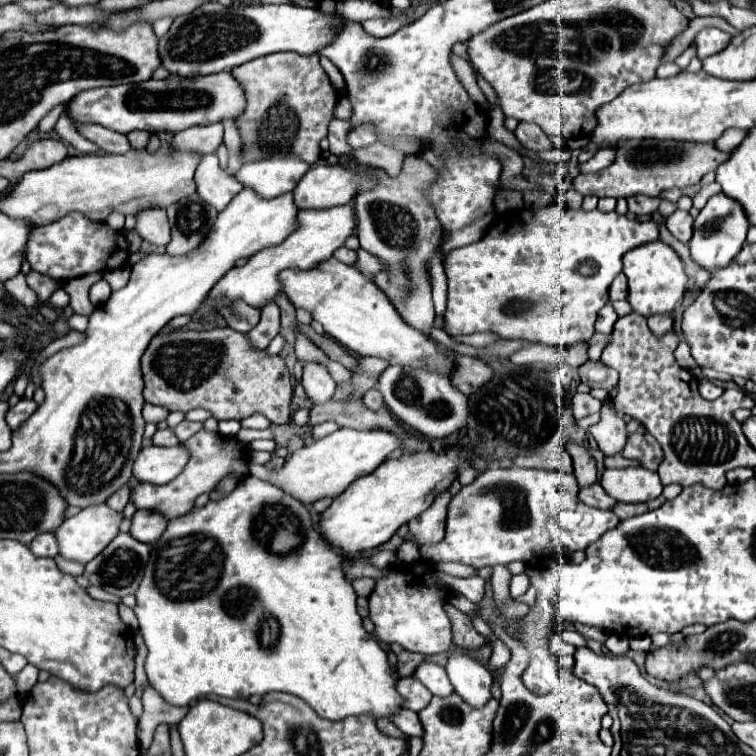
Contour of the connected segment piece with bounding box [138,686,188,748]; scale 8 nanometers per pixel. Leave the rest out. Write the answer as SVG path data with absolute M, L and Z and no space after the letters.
M148 686L144 690L142 704L144 704L144 714L138 720L138 738L140 738L142 748L148 748L152 744L158 724L178 724L188 712L188 708L166 706L166 702L162 702L162 698L158 698L158 694L152 686Z

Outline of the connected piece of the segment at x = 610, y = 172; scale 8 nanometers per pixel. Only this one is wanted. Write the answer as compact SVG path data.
M628 140L618 144L620 156L612 166L602 174L580 174L574 178L574 190L582 196L612 196L612 198L628 198L634 194L658 196L662 190L670 188L686 188L700 182L700 178L716 170L728 154L718 152L714 144L694 144L694 142L656 142L656 140Z

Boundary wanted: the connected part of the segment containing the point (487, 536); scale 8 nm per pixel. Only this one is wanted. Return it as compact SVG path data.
M488 468L452 496L442 542L420 546L420 556L432 564L460 562L474 568L510 562L532 562L530 566L536 566L554 554L564 552L568 556L620 522L612 510L586 506L578 498L578 490L580 486L572 474L556 470Z

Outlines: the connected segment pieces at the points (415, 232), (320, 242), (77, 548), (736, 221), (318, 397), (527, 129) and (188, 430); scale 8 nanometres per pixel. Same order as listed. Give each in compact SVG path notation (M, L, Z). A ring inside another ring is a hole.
M414 154L408 156L408 166L404 166L398 178L388 178L378 168L368 168L364 174L374 180L374 186L370 190L360 190L354 198L358 240L364 250L378 256L388 266L388 270L374 276L374 284L386 292L404 322L428 334L430 326L434 324L434 304L426 276L426 262L434 254L444 234L434 210L422 198L422 188L426 182L430 182L430 178L434 178L434 170L420 154Z
M334 206L326 210L300 210L298 212L298 226L294 232L278 246L266 248L258 254L254 254L244 266L232 268L216 286L214 286L214 316L218 316L218 306L222 306L218 300L224 300L226 304L244 300L248 306L262 308L276 300L276 296L282 292L282 284L278 282L278 274L288 268L298 270L310 270L318 266L320 262L328 260L336 248L344 244L344 240L352 234L352 228L356 224L354 208L352 206Z
M98 504L98 506L88 506L80 514L66 518L62 526L54 532L58 538L60 554L68 560L78 560L82 564L88 564L92 558L96 558L120 532L120 522L124 520L122 512L112 510L108 504Z
M722 192L712 196L708 200L708 204L700 210L700 214L696 216L696 222L694 222L694 236L690 240L692 258L706 270L724 268L740 252L740 248L746 240L748 226L750 226L750 222L746 222L746 214L744 214L742 206L738 206L738 202L734 202L734 198L726 198L726 194L722 194Z
M304 364L304 374L302 374L302 386L306 390L308 400L318 406L324 402L330 402L334 392L336 392L336 384L330 378L328 370L320 364Z
M520 122L518 128L514 130L518 142L528 148L528 150L534 150L534 152L542 152L542 150L552 150L554 144L550 140L550 136L546 136L538 126L534 124L528 124L528 122Z
M184 420L184 422L180 422L180 424L174 428L174 434L178 436L180 442L184 442L184 440L188 440L192 434L196 434L200 428L202 428L200 422L188 422L188 420Z

